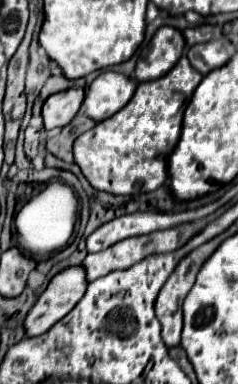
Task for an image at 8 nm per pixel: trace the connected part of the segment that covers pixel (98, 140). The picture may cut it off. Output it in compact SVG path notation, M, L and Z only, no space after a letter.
M183 55L163 77L139 83L133 99L119 113L77 137L73 145L75 163L89 183L99 191L115 195L149 193L161 187L169 179L167 161L181 137L183 111L189 103L183 95L193 95L201 79L203 75Z

